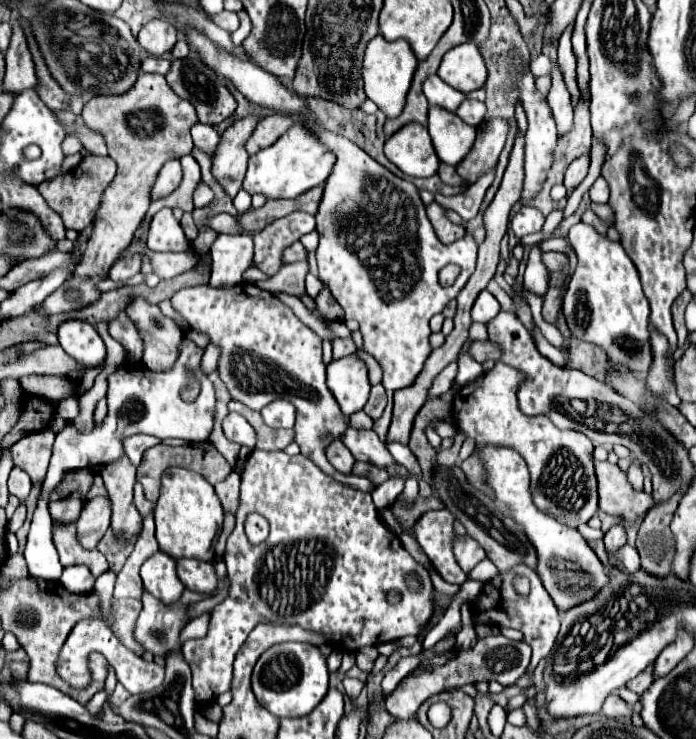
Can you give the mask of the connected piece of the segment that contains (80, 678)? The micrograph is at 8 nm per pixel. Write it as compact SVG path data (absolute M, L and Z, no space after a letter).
M84 618L80 620L66 644L62 646L62 654L60 654L60 662L58 662L58 674L68 680L72 686L76 688L82 688L82 686L88 686L90 682L90 674L88 674L88 654L90 652L100 652L106 656L106 660L114 666L116 670L116 678L120 684L124 684L124 688L130 692L130 694L140 694L140 692L150 692L154 690L156 686L160 686L164 682L164 666L156 664L154 660L152 662L146 662L142 656L136 656L132 650L128 650L114 634L112 630L106 626L104 620L100 618Z

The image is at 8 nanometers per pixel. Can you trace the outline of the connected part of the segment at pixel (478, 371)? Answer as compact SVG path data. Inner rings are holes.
M462 352L458 356L458 374L456 374L456 386L466 386L470 382L474 382L478 376L484 374L482 364L478 364L472 356L468 356L466 352Z

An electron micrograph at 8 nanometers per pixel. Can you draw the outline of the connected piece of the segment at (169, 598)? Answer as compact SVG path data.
M156 552L152 558L148 558L140 570L140 576L144 590L164 604L178 602L184 592L184 584L176 576L176 562L164 552Z

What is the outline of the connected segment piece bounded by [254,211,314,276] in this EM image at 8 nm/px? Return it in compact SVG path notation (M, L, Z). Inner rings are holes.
M292 212L276 222L268 224L264 230L254 234L254 266L268 276L274 276L282 264L282 252L286 246L296 242L302 234L314 230L314 216L303 212Z

